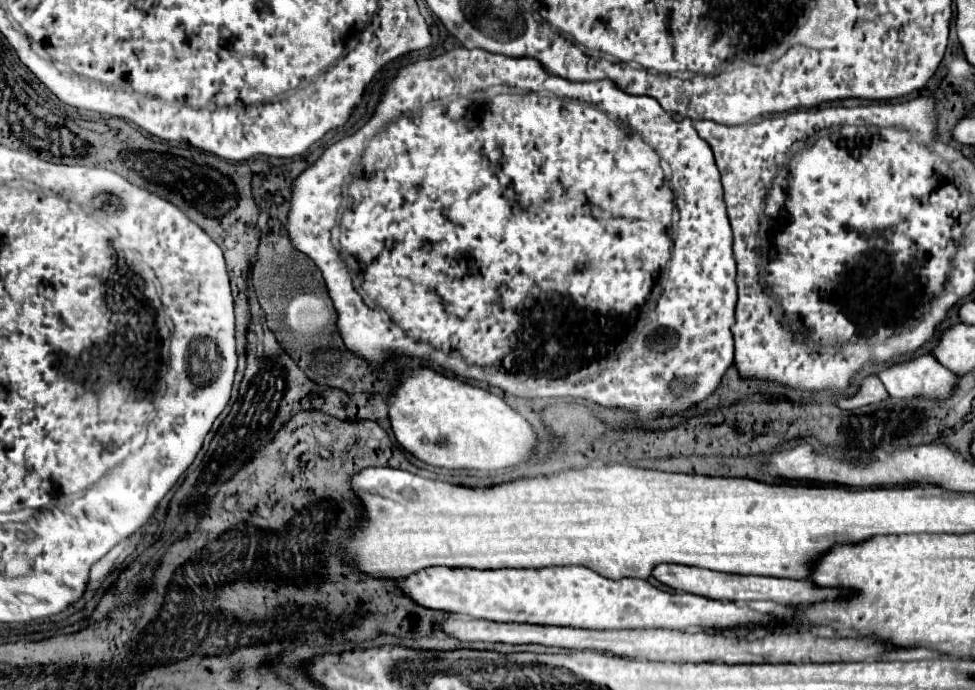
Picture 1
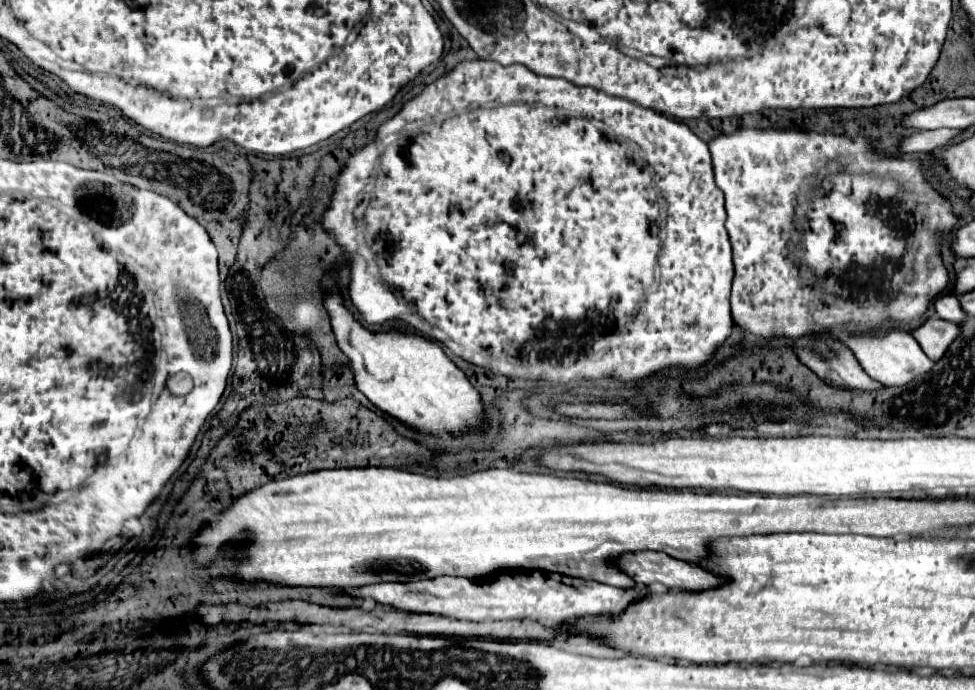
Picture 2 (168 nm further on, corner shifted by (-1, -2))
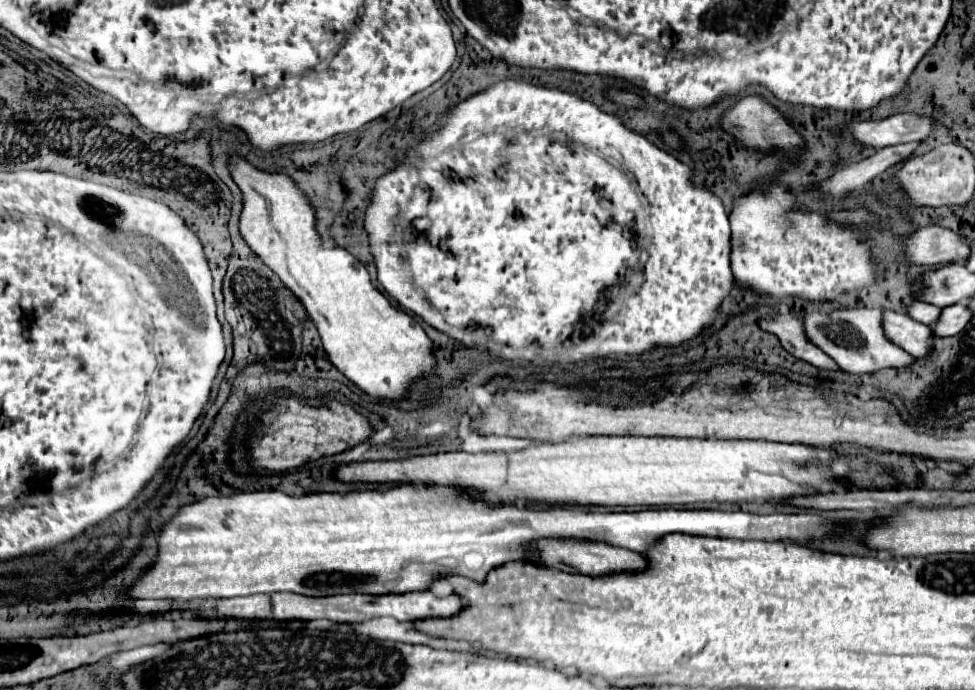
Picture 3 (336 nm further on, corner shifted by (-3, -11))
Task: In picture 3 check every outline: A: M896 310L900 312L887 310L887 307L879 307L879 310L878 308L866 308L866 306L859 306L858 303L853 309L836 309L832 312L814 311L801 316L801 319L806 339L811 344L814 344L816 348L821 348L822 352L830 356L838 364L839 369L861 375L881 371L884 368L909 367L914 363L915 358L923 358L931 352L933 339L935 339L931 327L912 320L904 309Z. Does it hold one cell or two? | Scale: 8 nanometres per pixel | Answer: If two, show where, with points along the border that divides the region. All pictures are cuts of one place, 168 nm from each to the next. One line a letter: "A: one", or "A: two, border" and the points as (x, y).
A: two, border (883, 308), (881, 321), (884, 334), (894, 344), (915, 357)

